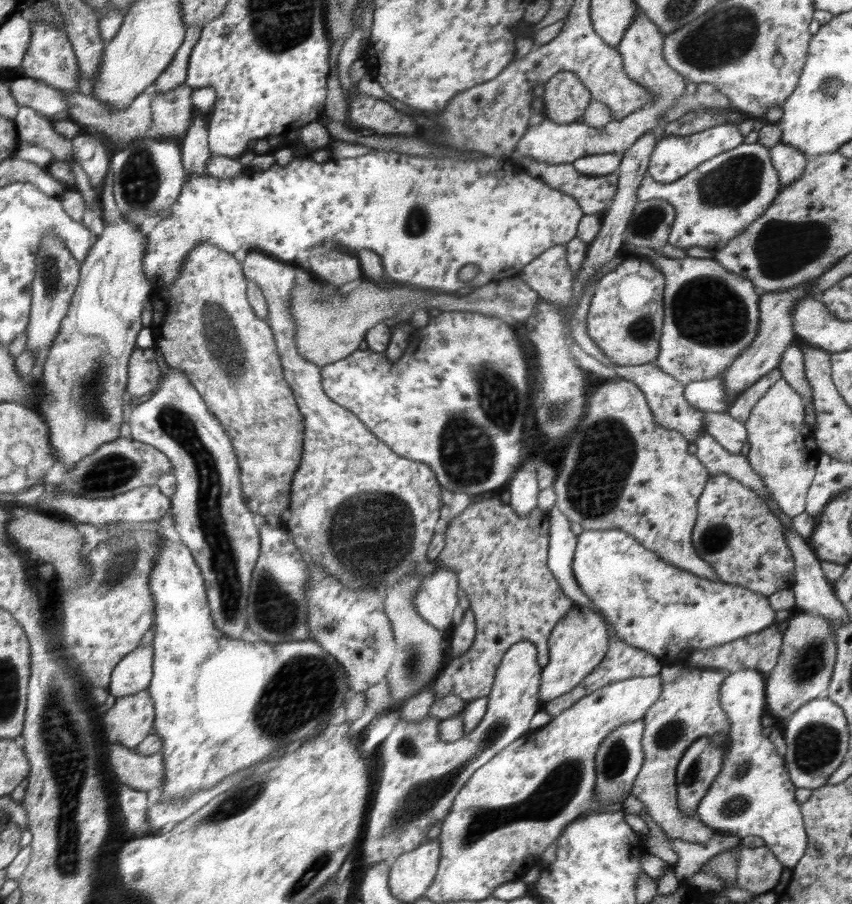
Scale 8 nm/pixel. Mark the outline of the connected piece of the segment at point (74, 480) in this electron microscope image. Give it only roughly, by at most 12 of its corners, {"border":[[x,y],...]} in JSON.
{"border":[[119,437],[84,457],[55,491],[110,498],[173,467],[144,441]]}

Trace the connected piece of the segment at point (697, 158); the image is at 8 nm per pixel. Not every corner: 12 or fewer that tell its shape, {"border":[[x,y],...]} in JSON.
{"border":[[739,125],[663,136],[647,173],[674,182],[744,143]]}

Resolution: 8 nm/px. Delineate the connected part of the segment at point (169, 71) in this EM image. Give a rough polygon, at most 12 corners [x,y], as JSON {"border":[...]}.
{"border":[[203,26],[187,28],[172,63],[154,82],[156,93],[185,85],[188,59]]}

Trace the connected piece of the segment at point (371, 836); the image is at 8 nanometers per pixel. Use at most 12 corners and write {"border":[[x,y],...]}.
{"border":[[530,641],[504,653],[485,715],[454,742],[439,719],[400,717],[361,865],[426,840],[475,770],[529,729],[542,667]]}

